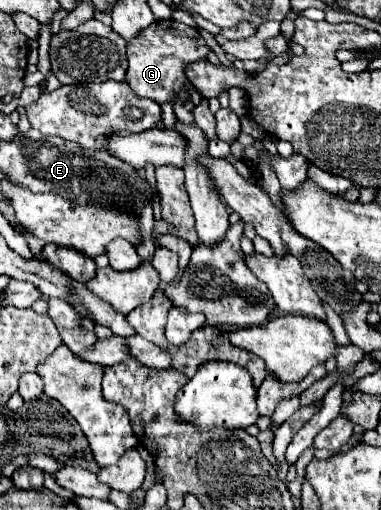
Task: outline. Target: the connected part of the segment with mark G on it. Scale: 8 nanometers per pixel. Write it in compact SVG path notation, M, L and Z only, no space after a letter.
M175 20L153 22L149 28L141 30L141 36L137 36L137 40L131 40L127 44L127 56L129 56L127 82L135 94L143 98L151 98L159 104L167 100L173 102L175 92L179 92L181 98L187 100L189 92L183 84L187 78L185 66L207 58L207 54L209 54L209 48L195 28L189 28Z

